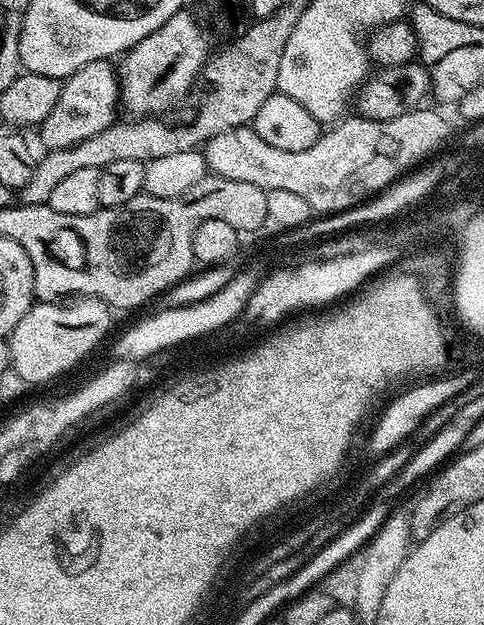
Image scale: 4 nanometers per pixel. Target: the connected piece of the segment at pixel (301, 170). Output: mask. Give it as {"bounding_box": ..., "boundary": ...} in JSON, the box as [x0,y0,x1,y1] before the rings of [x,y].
{"bounding_box":[204,107,450,215],"boundary":[[[419,107],[411,113],[387,121],[373,121],[357,115],[347,116],[331,124],[327,128],[330,130],[327,133],[325,130],[318,136],[316,143],[312,143],[312,147],[307,147],[305,151],[280,151],[280,147],[264,143],[264,139],[260,139],[260,135],[256,135],[252,127],[224,131],[204,146],[206,168],[213,176],[236,179],[240,183],[252,183],[266,191],[292,191],[305,199],[311,211],[318,215],[344,212],[381,193],[411,170],[429,162],[446,145],[444,143],[450,137],[449,123],[436,110],[426,108]]]}

